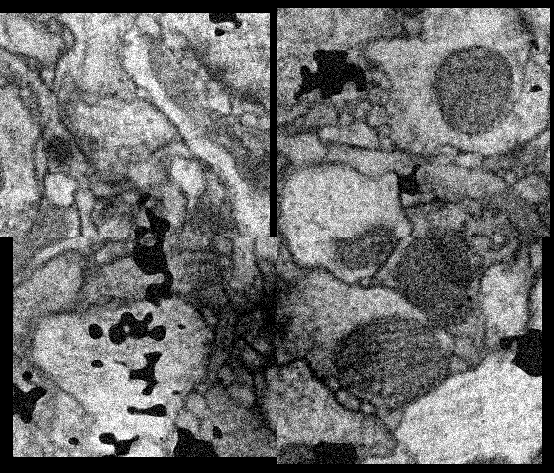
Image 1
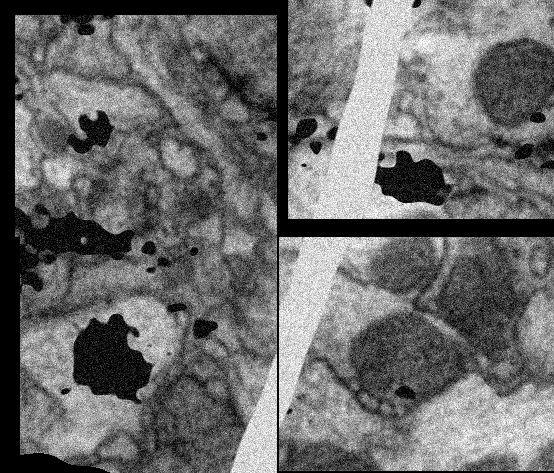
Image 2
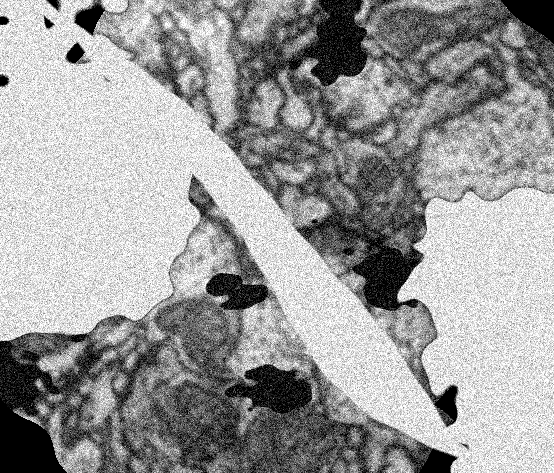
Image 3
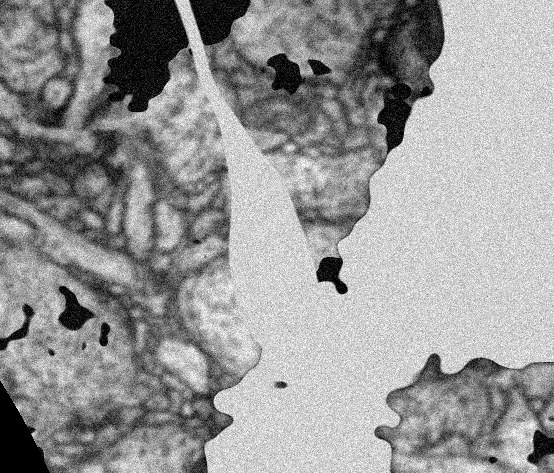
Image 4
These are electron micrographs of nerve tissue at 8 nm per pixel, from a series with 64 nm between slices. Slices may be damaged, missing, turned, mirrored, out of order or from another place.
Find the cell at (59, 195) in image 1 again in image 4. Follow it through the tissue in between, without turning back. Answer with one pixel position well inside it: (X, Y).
(56, 89)

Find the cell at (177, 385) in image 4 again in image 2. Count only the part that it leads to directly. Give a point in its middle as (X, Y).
(335, 91)

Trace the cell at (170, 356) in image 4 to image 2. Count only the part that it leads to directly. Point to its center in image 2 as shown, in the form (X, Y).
(404, 127)

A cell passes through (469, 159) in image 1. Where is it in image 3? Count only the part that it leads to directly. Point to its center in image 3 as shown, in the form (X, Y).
(185, 289)

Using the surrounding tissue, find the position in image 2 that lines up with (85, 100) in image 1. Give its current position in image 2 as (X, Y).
(78, 84)

